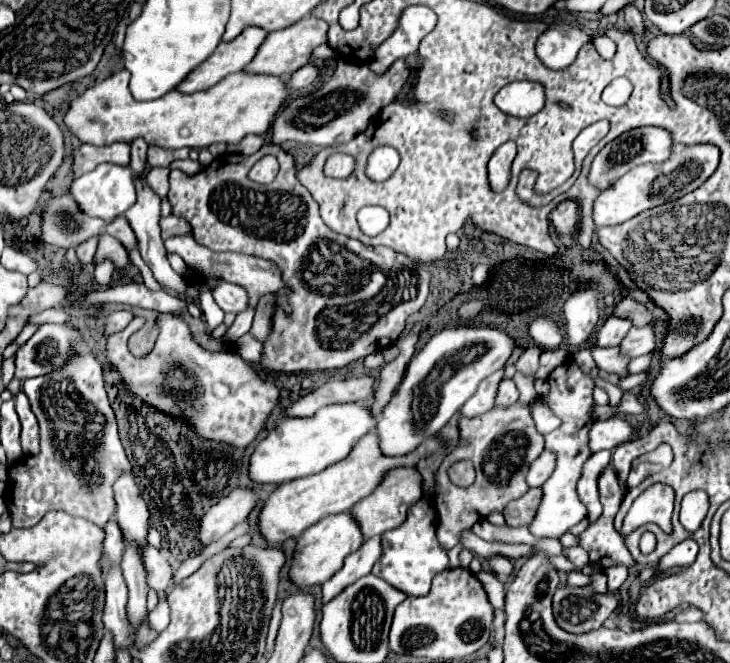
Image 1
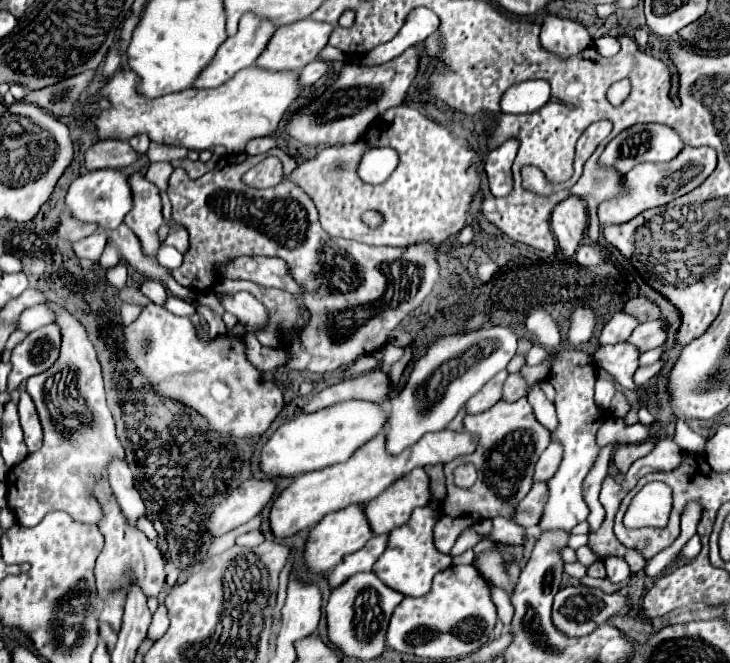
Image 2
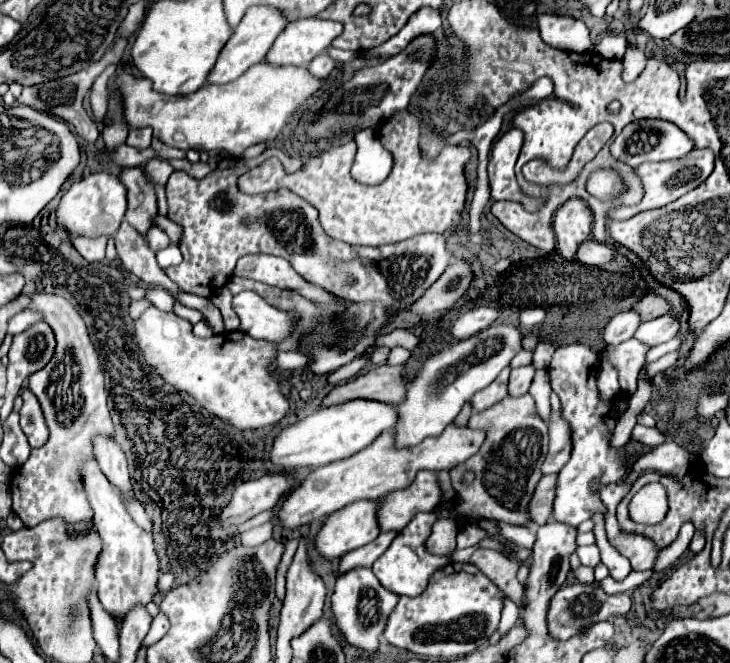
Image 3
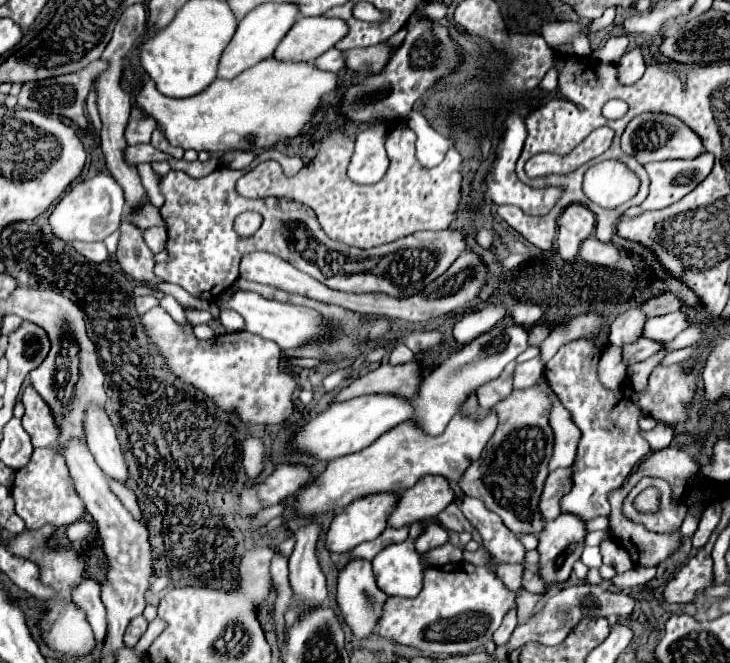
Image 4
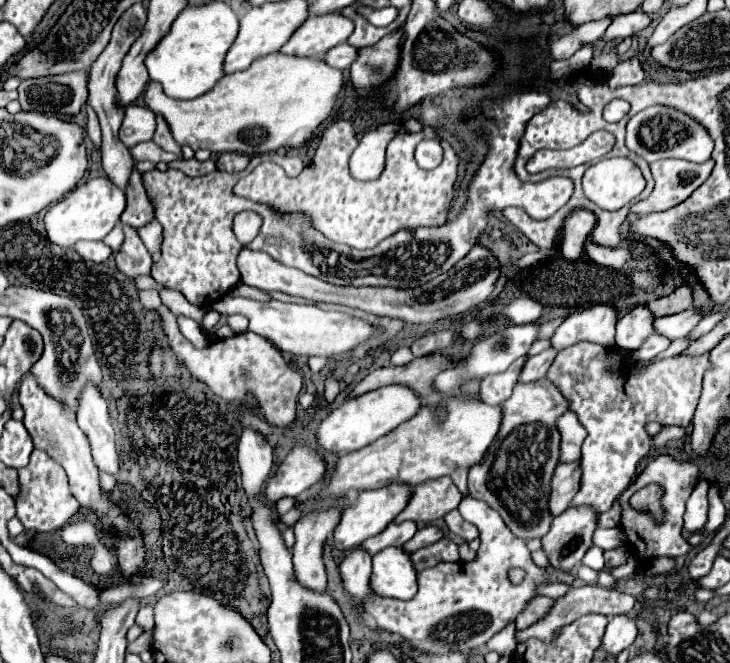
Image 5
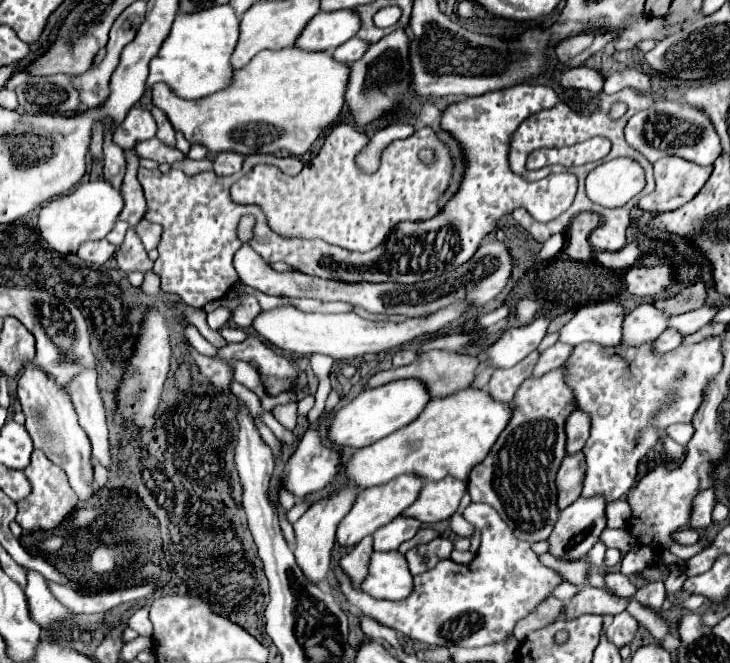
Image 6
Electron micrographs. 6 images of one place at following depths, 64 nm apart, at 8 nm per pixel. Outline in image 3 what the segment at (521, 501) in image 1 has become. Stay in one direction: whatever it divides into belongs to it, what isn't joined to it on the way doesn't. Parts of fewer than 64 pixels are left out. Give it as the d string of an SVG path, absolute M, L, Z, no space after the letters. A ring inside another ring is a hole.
M556 474L544 476L544 480L538 482L534 498L530 502L530 518L534 524L542 526L552 518L552 498L556 494Z

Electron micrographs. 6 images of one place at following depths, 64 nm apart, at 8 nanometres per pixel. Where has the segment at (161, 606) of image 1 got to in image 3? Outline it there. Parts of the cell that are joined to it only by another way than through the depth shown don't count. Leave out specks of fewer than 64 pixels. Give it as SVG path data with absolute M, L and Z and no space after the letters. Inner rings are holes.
M160 612L160 614L152 620L150 632L148 632L148 634L146 634L146 638L142 640L142 646L150 646L150 644L158 642L158 640L168 632L168 628L170 628L170 622L168 622L168 618Z

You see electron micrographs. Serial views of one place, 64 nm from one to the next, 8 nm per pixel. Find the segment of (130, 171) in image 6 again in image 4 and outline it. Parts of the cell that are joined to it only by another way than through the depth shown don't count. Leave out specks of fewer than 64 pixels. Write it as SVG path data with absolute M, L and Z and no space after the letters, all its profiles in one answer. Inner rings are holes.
M144 204L144 208L140 208L140 212L126 212L124 220L132 222L134 226L140 226L142 230L146 230L150 226L164 226L158 208L150 206L150 204Z

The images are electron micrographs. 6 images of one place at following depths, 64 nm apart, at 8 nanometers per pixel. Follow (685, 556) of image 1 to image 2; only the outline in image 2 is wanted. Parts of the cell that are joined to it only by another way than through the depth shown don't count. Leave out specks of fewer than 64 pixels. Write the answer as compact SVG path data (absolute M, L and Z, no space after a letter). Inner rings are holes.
M696 534L696 536L692 536L692 538L688 540L688 544L684 546L682 556L686 556L686 558L694 558L694 556L698 556L700 548L702 548L702 544L700 544L700 536Z

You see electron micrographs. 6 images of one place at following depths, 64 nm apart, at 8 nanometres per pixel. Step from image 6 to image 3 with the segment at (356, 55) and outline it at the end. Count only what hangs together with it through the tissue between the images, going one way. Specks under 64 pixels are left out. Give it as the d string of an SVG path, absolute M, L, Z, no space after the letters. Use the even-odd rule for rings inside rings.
M328 54L316 56L316 58L310 62L310 66L308 66L308 70L310 70L314 76L320 76L320 78L328 76L334 68L336 68L336 60L334 60L332 56L328 56Z

